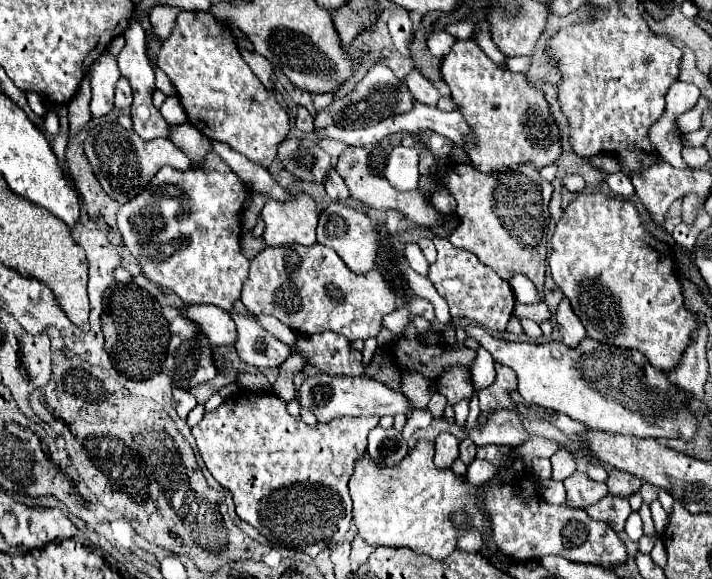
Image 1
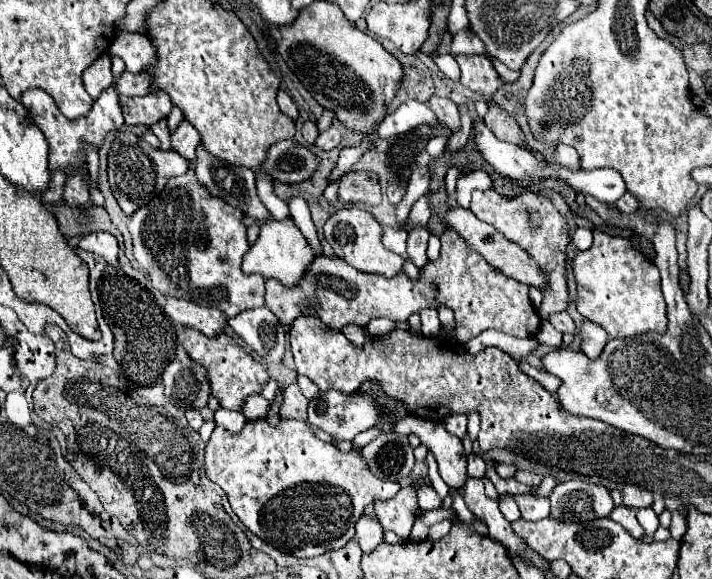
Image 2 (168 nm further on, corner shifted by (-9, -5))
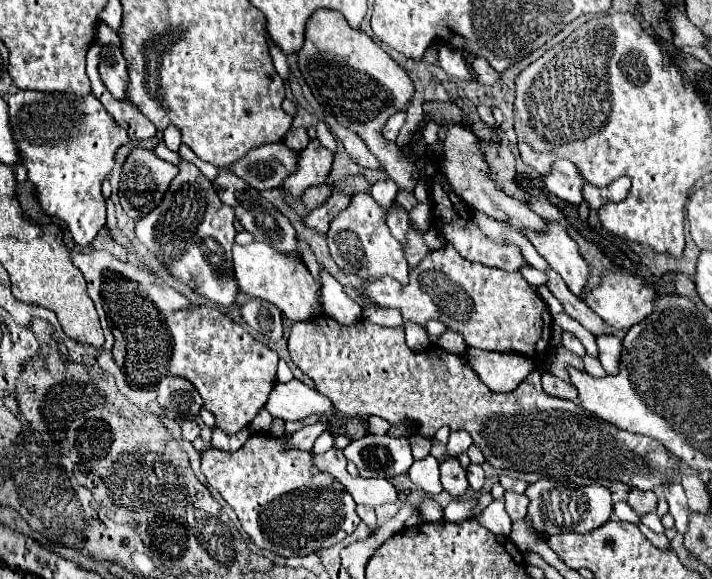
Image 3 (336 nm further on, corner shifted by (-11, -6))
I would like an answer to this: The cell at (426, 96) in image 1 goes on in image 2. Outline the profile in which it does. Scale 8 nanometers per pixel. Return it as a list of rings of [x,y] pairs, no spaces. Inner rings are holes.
[[[433,96],[429,100],[429,108],[435,112],[435,116],[455,134],[461,130],[461,120],[459,120],[459,110],[457,106],[447,100],[447,98],[439,98],[439,96]]]

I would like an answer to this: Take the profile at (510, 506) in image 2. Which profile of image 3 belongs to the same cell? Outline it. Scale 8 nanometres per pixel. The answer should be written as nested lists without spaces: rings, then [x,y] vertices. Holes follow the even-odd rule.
[[[505,491],[505,507],[507,507],[507,513],[513,521],[523,519],[527,515],[527,505],[529,505],[529,501],[525,501],[523,495],[513,493],[513,491]]]

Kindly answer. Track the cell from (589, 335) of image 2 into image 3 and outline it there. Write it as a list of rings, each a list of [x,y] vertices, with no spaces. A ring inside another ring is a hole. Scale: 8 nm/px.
[[[599,335],[597,337],[597,347],[599,347],[599,361],[603,369],[611,375],[617,369],[619,353],[621,353],[621,341],[615,335]]]

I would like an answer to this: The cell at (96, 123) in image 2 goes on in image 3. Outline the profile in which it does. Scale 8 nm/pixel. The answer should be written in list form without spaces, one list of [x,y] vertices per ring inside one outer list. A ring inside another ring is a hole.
[[[19,89],[9,97],[9,119],[13,137],[23,153],[23,165],[29,171],[29,181],[37,187],[43,211],[65,221],[77,245],[91,245],[99,229],[105,225],[101,181],[113,169],[115,151],[129,143],[127,131],[93,95],[83,103],[65,93]]]

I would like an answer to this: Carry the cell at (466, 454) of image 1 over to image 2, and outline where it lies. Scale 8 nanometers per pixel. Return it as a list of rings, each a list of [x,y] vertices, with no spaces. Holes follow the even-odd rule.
[[[471,454],[471,456],[467,458],[467,464],[469,464],[467,474],[469,474],[471,478],[483,478],[483,476],[485,476],[485,462],[483,462],[481,456]]]

